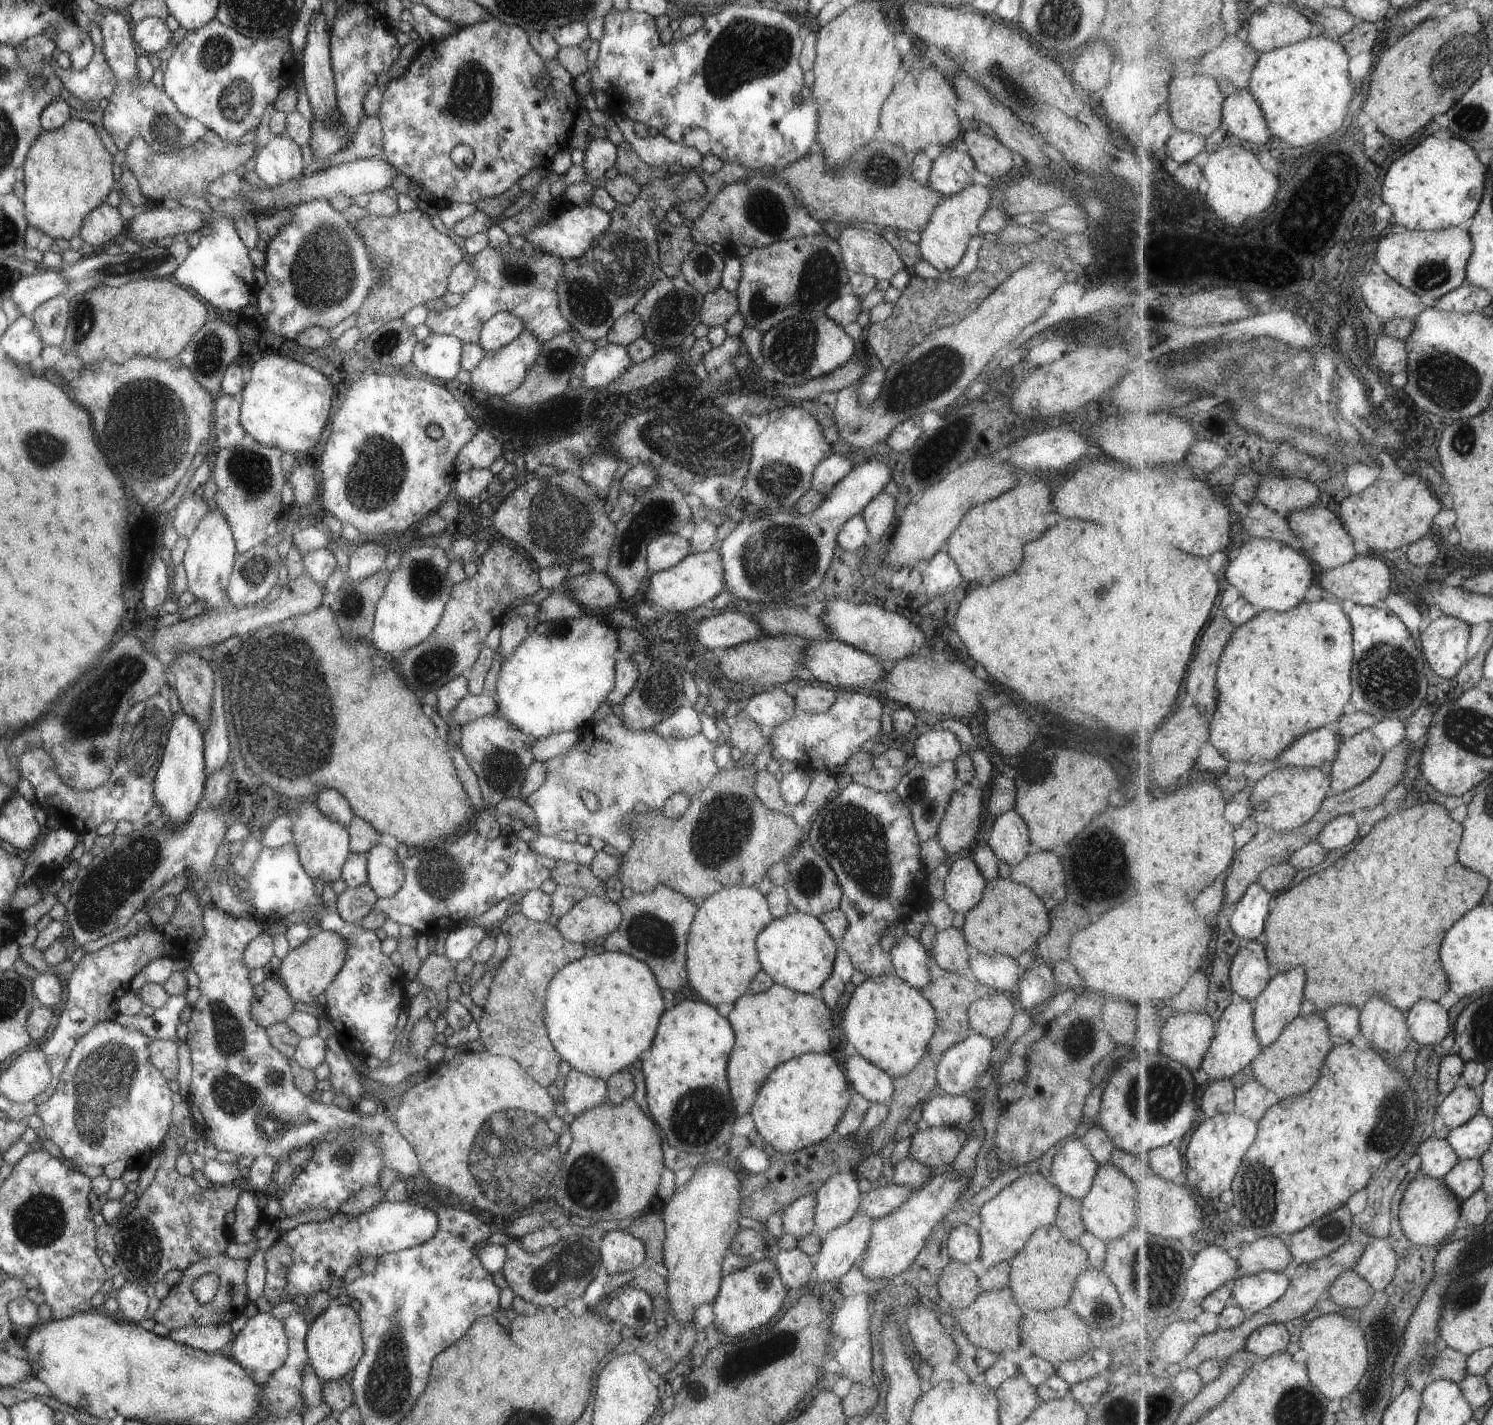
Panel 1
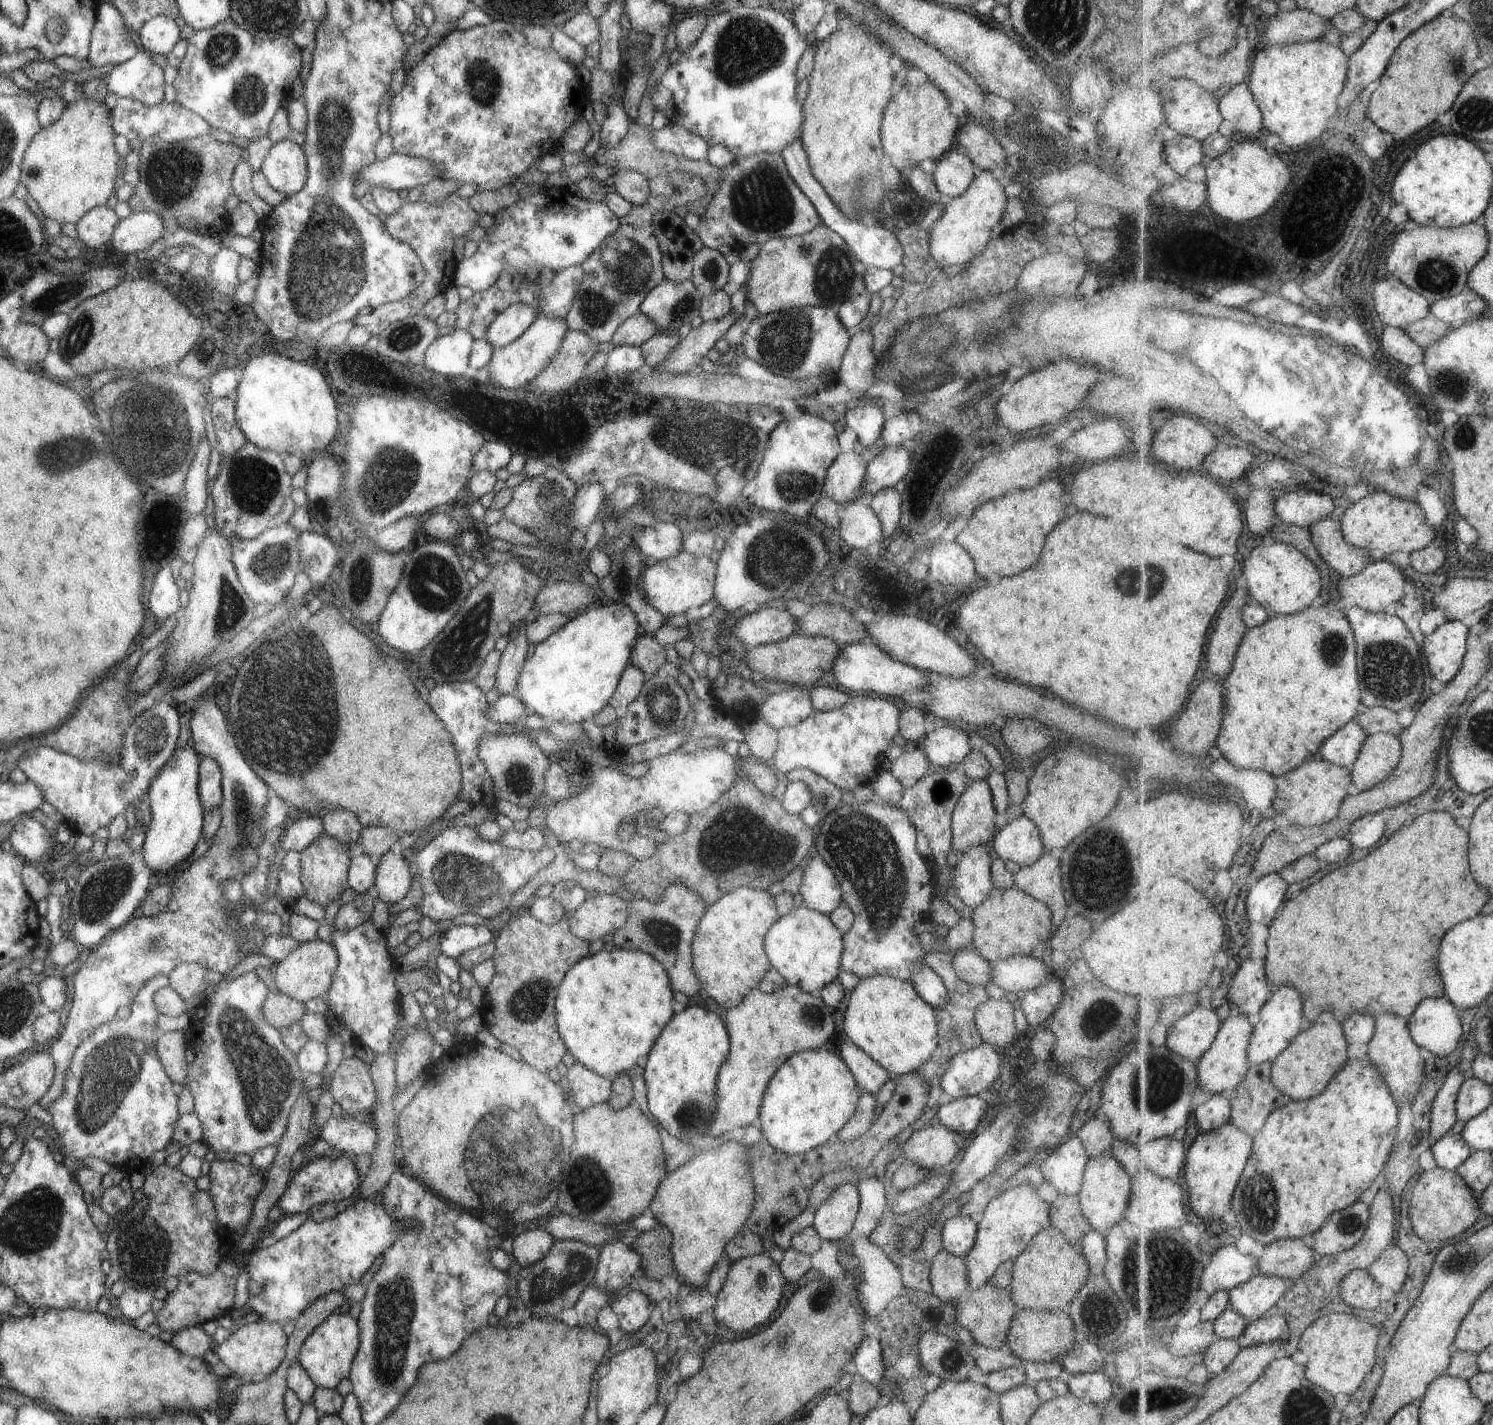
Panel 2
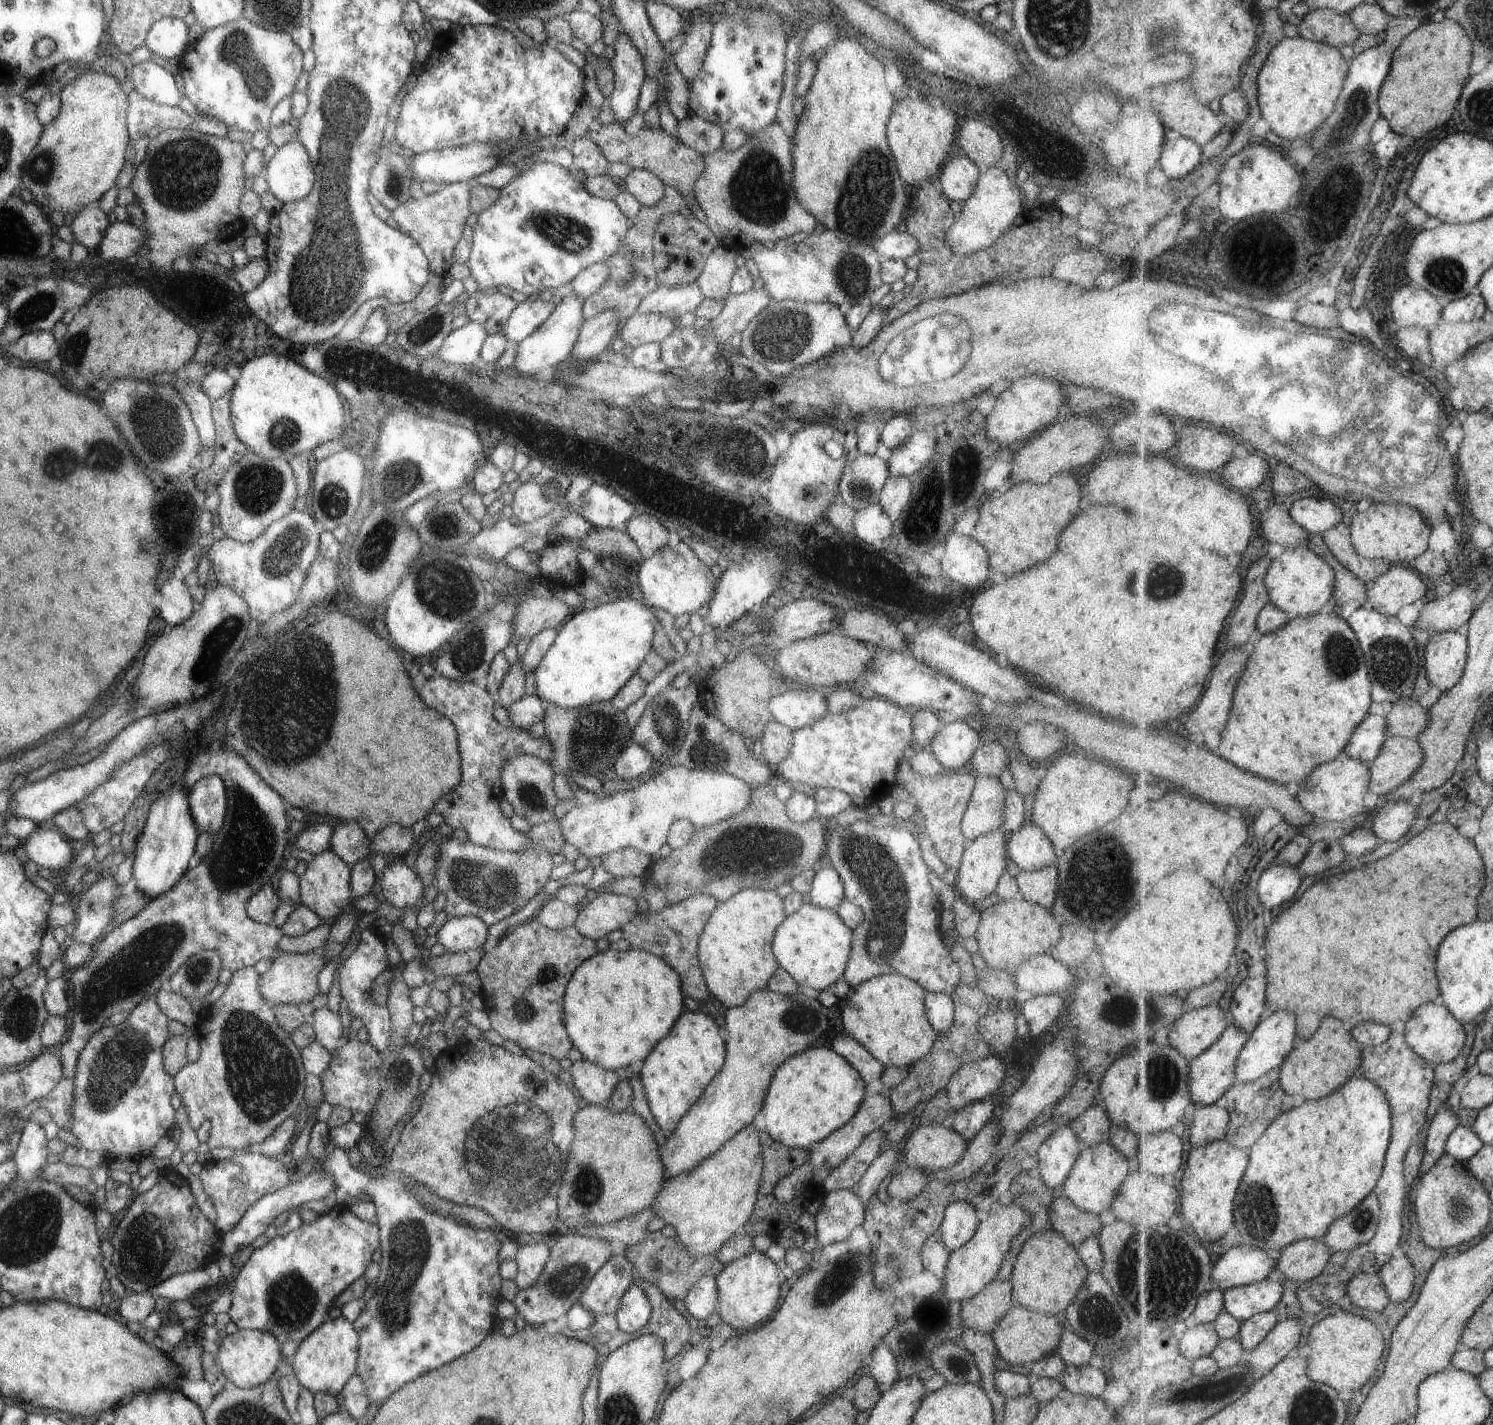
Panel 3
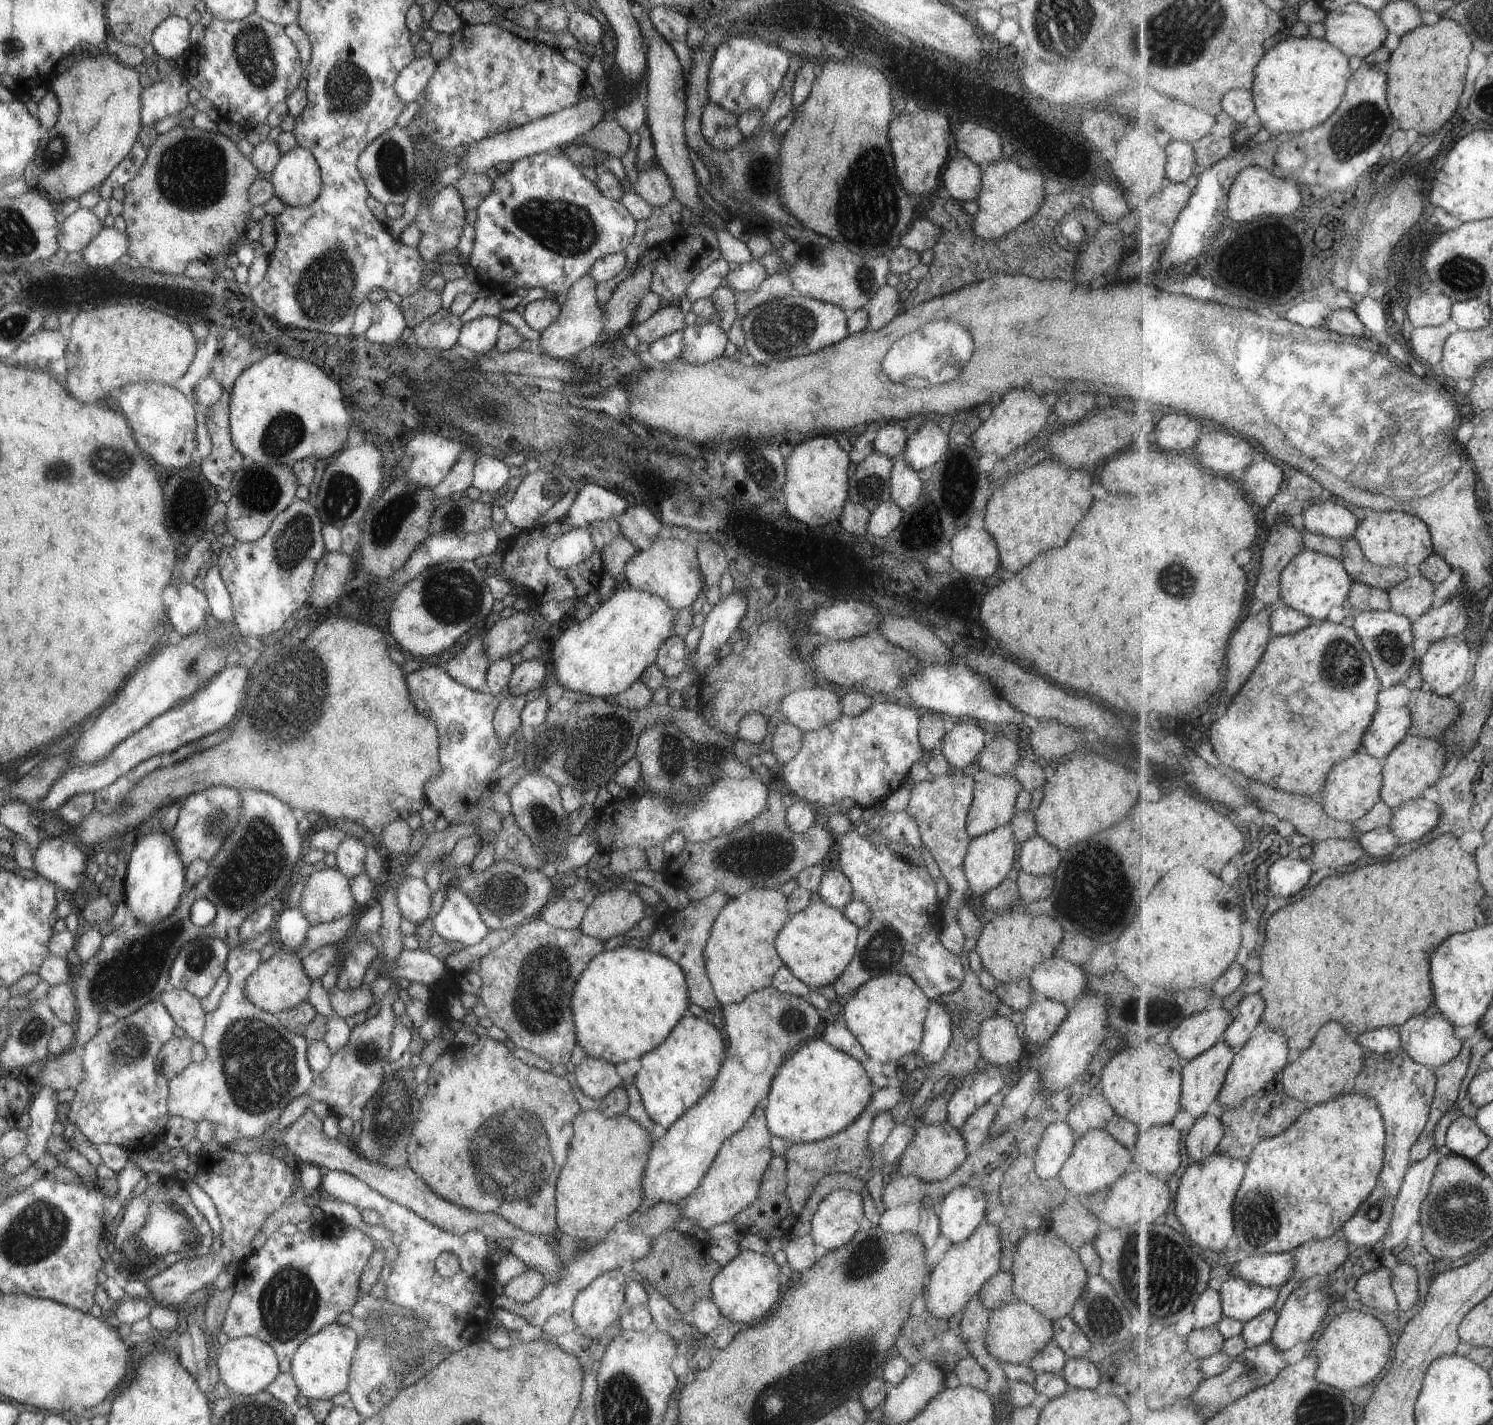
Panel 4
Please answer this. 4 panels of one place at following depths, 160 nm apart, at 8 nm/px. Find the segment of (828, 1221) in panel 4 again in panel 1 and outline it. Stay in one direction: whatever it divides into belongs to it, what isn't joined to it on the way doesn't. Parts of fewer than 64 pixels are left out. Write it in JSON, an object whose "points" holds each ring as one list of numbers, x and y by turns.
{"points":[[851,1173,832,1174,814,1193,812,1224,824,1233,845,1224,856,1213,863,1195]]}

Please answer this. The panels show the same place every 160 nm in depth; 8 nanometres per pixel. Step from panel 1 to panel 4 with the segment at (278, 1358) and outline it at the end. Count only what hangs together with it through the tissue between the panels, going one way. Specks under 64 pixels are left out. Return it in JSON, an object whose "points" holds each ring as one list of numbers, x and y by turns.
{"points":[[253,1335,235,1337,224,1344,219,1344,214,1359,219,1380,229,1392,236,1395,252,1395,263,1391,279,1373,275,1351,266,1342]]}

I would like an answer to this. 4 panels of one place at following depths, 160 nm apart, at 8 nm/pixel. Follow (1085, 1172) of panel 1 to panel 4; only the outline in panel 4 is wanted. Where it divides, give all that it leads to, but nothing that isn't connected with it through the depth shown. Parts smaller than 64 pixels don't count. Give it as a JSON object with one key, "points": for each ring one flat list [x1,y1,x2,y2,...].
{"points":[[1064,1120,1047,1125,1033,1150,1034,1173,1040,1179,1055,1177,1070,1155,1075,1139,1076,1136]]}

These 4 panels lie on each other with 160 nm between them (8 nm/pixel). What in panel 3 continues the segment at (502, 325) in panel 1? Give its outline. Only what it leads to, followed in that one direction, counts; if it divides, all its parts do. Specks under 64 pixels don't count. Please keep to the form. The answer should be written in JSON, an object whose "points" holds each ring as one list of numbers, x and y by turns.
{"points":[[537,295,517,303,503,321,501,333,510,346,531,334,551,314,554,306,550,301,540,300]]}

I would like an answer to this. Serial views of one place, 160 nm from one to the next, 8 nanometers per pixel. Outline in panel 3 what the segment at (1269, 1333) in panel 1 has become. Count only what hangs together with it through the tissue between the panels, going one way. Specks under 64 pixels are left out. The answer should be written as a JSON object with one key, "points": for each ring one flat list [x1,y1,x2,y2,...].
{"points":[[1277,1310,1267,1311,1261,1314,1256,1314,1253,1318,1246,1320,1240,1331,1238,1332,1238,1339,1244,1346,1245,1352,1254,1351,1267,1336,1275,1328,1279,1322]]}

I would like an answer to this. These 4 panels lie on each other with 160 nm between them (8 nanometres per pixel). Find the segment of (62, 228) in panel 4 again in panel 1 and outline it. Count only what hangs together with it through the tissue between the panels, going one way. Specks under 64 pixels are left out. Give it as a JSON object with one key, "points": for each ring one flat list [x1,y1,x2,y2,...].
{"points":[[103,201,86,214,77,235,82,242,101,249,110,244,113,237,124,227,125,222,121,219,117,207,111,207]]}

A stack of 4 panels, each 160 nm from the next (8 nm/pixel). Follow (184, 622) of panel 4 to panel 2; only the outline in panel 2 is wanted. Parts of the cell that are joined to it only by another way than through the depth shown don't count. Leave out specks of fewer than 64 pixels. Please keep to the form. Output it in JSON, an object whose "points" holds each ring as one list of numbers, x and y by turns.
{"points":[[165,566,155,574,151,582,151,588,147,594,147,606,159,621,171,614,178,615,181,611,177,599,179,590,173,580,171,571]]}

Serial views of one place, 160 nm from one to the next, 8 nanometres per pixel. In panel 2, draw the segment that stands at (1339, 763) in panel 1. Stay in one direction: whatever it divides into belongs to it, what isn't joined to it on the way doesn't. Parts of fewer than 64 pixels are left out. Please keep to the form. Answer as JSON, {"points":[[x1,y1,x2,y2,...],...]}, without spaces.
{"points":[[1393,733,1370,734,1352,768,1351,794,1361,794,1390,777,1403,756,1402,739]]}

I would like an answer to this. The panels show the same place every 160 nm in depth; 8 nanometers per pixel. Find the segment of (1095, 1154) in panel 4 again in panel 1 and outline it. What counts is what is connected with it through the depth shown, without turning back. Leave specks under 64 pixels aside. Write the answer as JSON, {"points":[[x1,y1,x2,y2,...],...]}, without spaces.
{"points":[[1108,1162,1105,1165,1098,1165,1091,1186,1082,1196,1080,1204,1084,1230,1105,1242,1119,1238,1133,1228,1135,1201,1132,1182]]}

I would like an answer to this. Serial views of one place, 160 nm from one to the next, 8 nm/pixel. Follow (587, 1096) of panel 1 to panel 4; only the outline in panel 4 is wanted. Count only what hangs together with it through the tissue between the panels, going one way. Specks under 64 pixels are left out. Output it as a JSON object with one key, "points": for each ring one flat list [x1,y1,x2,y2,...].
{"points":[[587,1056,575,1066,573,1074,580,1092,591,1098,602,1099,622,1081,614,1064]]}

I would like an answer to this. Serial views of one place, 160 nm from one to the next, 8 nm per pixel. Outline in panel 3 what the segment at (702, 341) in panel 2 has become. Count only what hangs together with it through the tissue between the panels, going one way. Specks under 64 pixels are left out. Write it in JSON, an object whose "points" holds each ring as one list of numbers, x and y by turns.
{"points":[[763,287,737,294,729,293,723,300,721,312,704,328,711,330,718,344,721,344,733,333,740,333,771,300,771,295]]}

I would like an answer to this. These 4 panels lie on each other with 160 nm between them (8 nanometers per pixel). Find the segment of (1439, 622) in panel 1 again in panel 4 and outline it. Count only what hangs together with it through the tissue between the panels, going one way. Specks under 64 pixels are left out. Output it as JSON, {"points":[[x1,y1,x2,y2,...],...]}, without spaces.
{"points":[[1447,637,1431,644,1418,668,1424,687,1451,696,1463,684,1471,683,1475,674,1472,649,1472,645,1457,637]]}

